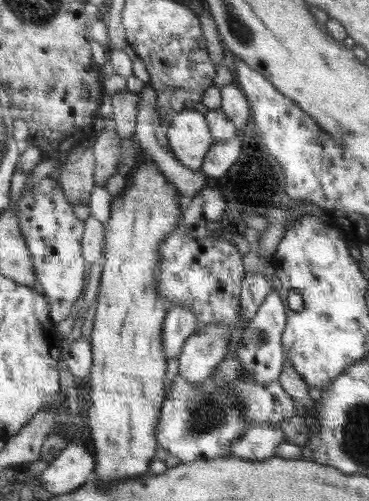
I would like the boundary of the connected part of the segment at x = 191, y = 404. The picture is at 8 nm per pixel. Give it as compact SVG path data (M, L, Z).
M181 376L175 378L171 390L167 392L167 402L157 424L159 448L167 448L171 456L177 456L181 464L195 460L227 458L229 444L239 440L247 430L247 424L239 410L233 408L233 398L225 394L215 382L203 380L197 386L189 386Z

